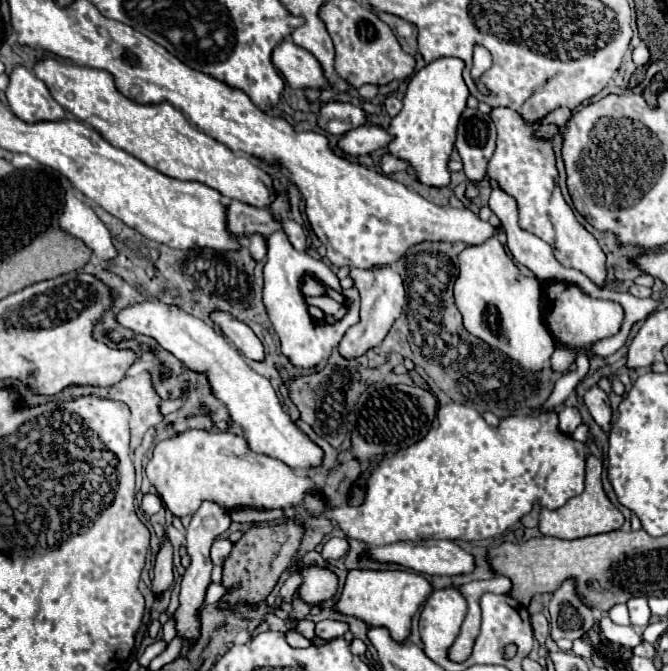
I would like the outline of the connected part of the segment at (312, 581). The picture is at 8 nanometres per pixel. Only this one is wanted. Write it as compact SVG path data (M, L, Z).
M303 562L293 564L291 572L295 572L297 568L303 568L301 576L303 576L303 584L299 586L301 598L309 604L321 604L329 598L333 598L335 590L337 590L337 576L329 570L329 568L305 568Z

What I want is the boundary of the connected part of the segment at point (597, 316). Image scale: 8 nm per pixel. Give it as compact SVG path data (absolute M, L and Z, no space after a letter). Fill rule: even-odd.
M551 280L543 284L541 290L543 318L549 334L555 340L555 352L551 356L553 372L567 372L579 354L587 354L593 358L591 346L603 338L615 336L623 324L623 308L611 300L599 300L587 296L577 284L569 284L563 280Z

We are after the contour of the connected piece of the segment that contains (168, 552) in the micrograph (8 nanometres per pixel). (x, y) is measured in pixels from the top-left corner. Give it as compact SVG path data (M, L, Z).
M165 542L157 554L153 568L153 586L151 586L153 596L161 598L171 584L173 584L173 548L171 542Z

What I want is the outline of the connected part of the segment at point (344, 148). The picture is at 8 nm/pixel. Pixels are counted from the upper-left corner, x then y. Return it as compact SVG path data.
M369 124L369 126L361 126L343 134L337 146L345 154L361 156L361 154L371 154L379 148L385 148L389 142L391 142L391 136L387 134L387 130L383 130L381 126Z

